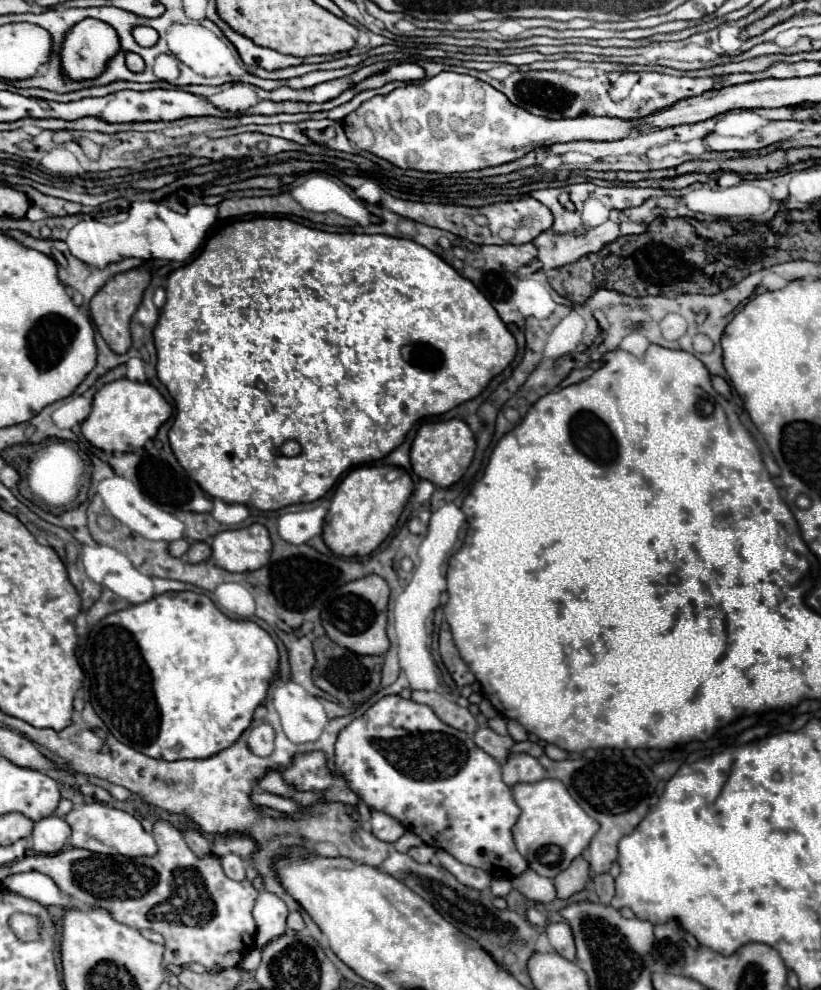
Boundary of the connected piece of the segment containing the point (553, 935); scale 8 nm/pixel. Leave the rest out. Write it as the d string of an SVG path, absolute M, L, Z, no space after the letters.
M566 922L550 924L550 926L546 928L546 936L548 936L550 946L552 946L560 956L564 956L564 958L570 960L570 962L576 960L576 946L574 946L574 936L572 936L572 932L570 932L570 924L566 924Z

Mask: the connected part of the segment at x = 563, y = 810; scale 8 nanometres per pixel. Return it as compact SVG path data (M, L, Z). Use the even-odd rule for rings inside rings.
M544 778L534 784L516 784L512 788L514 800L522 814L514 826L514 842L518 852L526 858L528 866L540 876L554 878L570 866L588 846L598 832L598 822L590 818L568 794L560 780Z

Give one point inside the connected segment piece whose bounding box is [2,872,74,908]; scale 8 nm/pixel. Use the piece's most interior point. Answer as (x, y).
(33, 885)

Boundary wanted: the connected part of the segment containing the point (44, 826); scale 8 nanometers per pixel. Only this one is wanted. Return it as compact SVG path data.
M48 816L42 818L34 824L32 832L32 848L42 854L56 854L64 848L64 844L70 838L70 826L58 818L58 816Z

